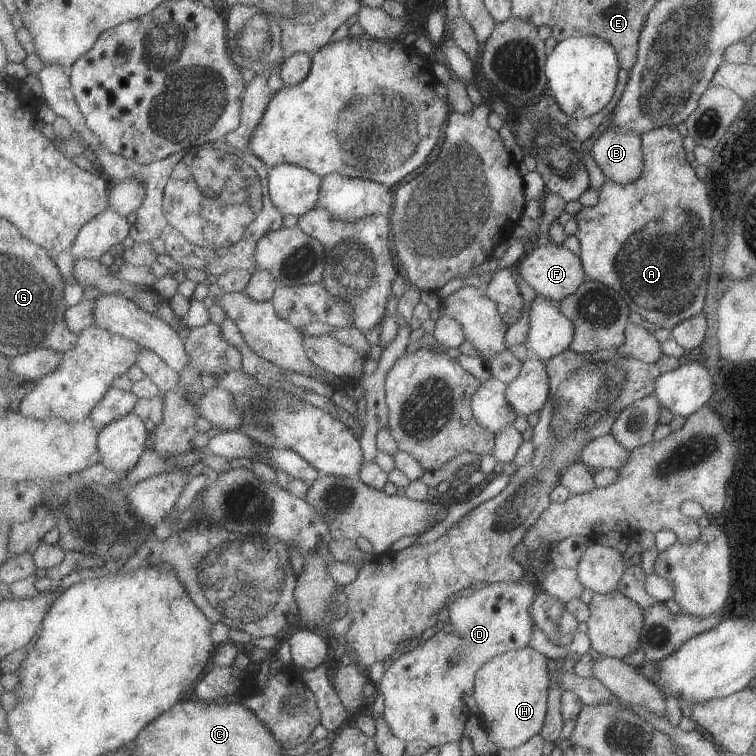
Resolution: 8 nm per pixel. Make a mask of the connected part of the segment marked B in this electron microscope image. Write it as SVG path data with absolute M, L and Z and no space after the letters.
M609 125L597 139L590 140L593 146L589 154L606 179L627 185L640 176L644 157L639 135Z

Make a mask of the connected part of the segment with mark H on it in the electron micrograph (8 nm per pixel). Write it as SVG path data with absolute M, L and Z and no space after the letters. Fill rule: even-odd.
M530 647L495 656L478 672L474 699L481 723L500 749L515 750L541 732L548 718L550 682L548 658Z

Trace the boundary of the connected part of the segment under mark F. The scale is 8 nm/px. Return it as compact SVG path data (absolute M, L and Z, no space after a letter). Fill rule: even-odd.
M551 243L536 247L531 254L522 256L515 268L519 269L521 279L535 291L535 294L557 304L564 300L565 296L573 295L573 292L587 280L580 258L567 248Z

